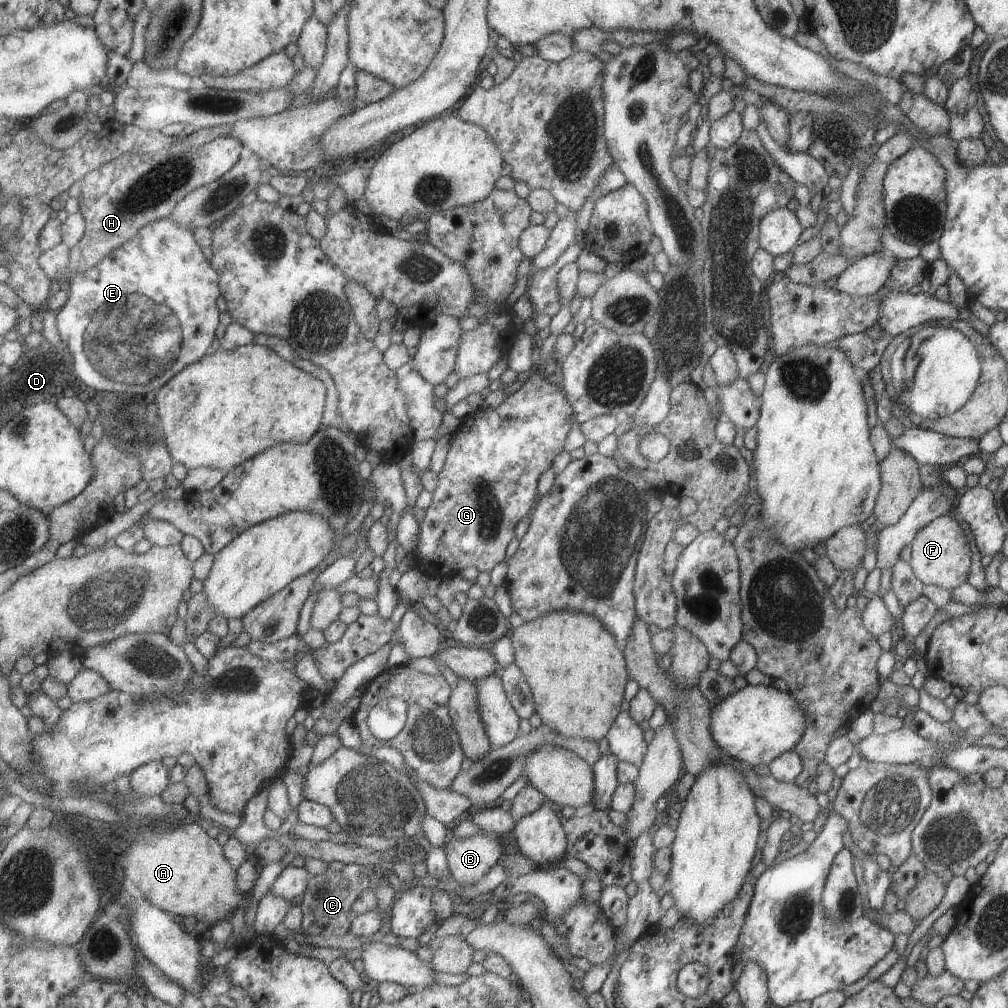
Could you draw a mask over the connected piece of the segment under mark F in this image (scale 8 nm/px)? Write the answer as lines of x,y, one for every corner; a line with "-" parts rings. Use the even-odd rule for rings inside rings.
953,511
938,516
918,530
910,546
911,553
908,563
919,582
924,585
935,584
941,589
950,591
966,581
970,571
971,551

